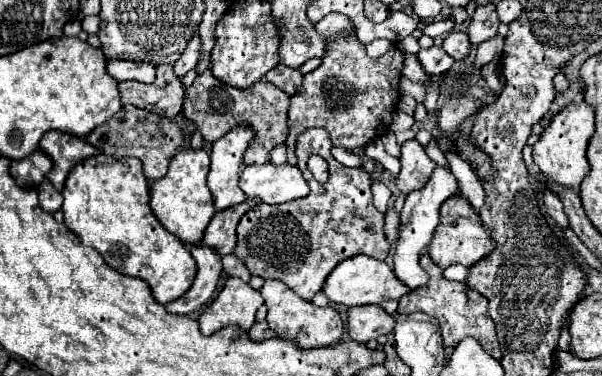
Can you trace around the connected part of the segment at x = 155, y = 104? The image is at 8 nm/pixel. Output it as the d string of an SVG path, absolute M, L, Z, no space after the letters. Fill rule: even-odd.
M169 64L157 66L157 78L153 84L121 82L119 90L123 104L133 104L155 114L165 114L167 118L175 118L181 112L185 98L183 84Z

